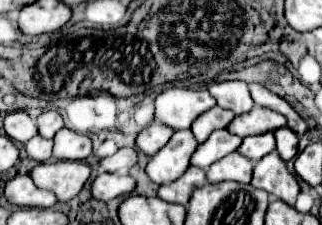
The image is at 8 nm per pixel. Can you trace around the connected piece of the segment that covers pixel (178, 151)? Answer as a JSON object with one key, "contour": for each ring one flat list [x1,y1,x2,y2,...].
{"contour":[[189,129,175,131,173,137,167,141,167,145,149,159,149,163,145,167,147,177,157,185,179,179,185,173,185,169,189,167,189,157,197,145,199,143,195,141,195,137,191,135]]}

